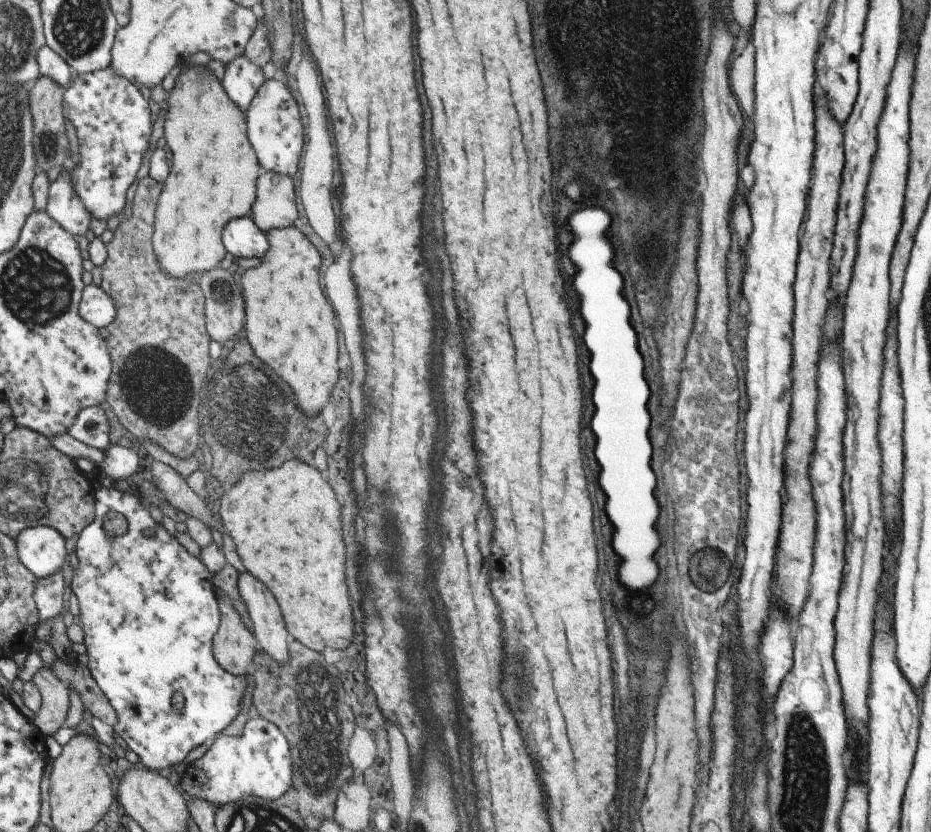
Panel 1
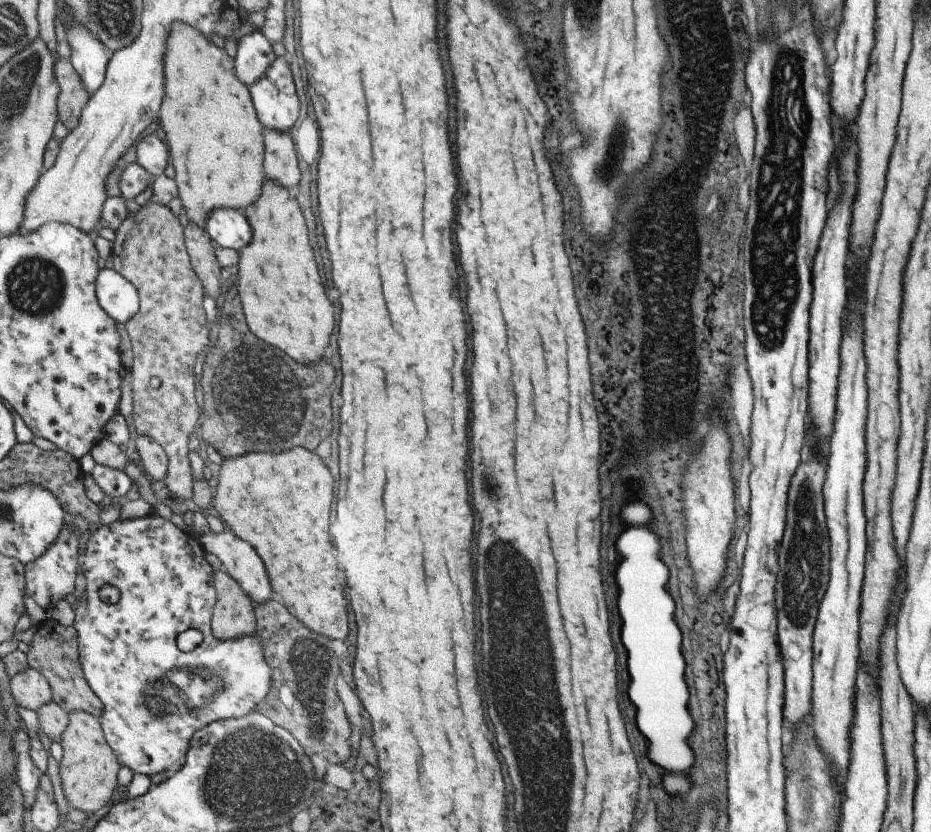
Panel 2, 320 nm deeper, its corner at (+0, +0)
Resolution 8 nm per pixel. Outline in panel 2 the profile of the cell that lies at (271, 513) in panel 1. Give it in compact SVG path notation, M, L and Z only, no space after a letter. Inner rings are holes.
M291 448L287 452L257 452L243 456L222 459L216 469L219 478L216 494L213 497L212 511L220 522L237 538L253 542L265 558L268 581L271 583L273 596L299 622L309 630L327 638L343 640L347 636L347 610L341 592L341 582L335 576L337 568L329 554L329 504L333 500L333 480L321 458L305 448Z

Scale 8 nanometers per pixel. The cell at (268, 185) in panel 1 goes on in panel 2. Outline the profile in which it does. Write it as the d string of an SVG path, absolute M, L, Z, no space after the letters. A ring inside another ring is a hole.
M265 128L265 174L269 180L291 190L299 180L299 168L295 157L294 144L287 131Z

